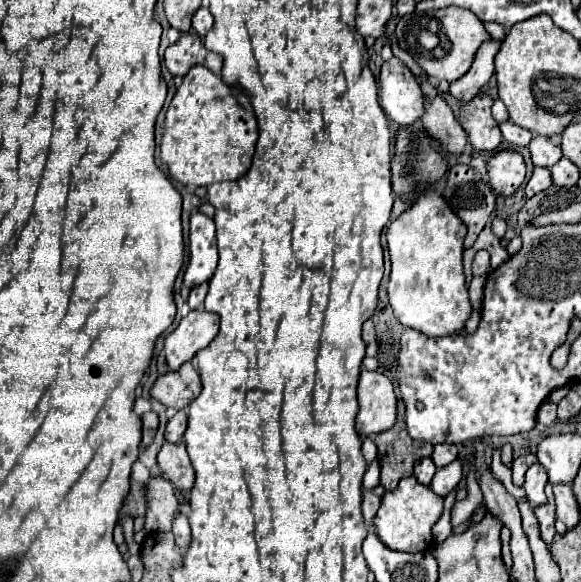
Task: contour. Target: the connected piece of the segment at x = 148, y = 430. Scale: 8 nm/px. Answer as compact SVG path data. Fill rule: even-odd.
M152 410L142 414L142 446L152 444L156 428L158 428L158 416Z

